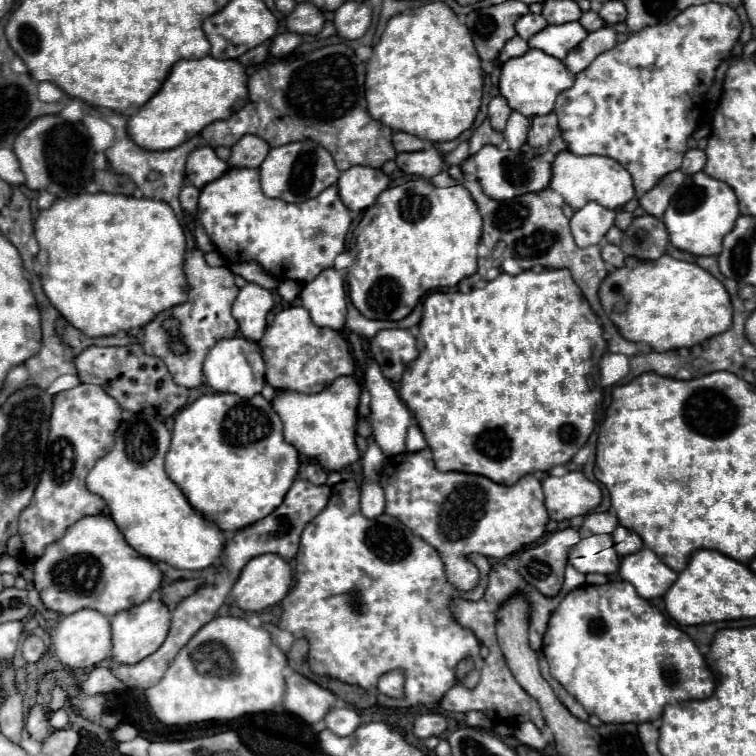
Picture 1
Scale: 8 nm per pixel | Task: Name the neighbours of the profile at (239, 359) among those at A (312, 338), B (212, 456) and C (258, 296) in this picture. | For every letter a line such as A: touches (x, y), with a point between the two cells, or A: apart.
A: touches (263, 361)
B: touches (237, 395)
C: touches (246, 338)

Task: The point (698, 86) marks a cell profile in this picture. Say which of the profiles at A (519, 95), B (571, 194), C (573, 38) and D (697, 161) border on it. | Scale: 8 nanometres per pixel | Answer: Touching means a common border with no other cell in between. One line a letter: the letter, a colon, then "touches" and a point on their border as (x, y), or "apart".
A: touches (562, 92)
B: touches (613, 160)
C: apart
D: touches (683, 159)

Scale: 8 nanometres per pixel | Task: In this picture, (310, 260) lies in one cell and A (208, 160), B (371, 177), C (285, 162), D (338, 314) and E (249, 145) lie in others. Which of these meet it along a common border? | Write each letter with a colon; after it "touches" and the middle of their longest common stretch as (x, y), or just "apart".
A: touches (215, 179)
B: touches (342, 200)
C: touches (286, 200)
D: touches (317, 275)
E: touches (244, 167)

